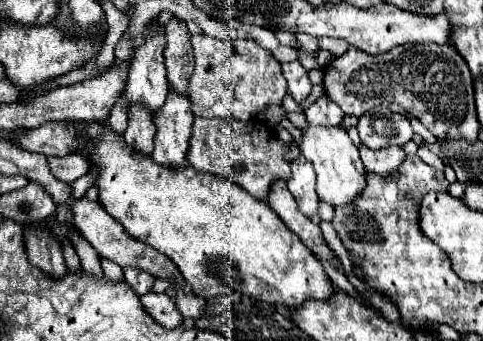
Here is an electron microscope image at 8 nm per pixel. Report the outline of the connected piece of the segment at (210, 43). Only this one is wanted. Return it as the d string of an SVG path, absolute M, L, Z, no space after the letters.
M206 34L192 36L196 68L190 78L192 112L204 118L234 118L250 120L264 112L268 106L282 106L288 94L286 78L282 76L280 62L254 40L218 40Z

